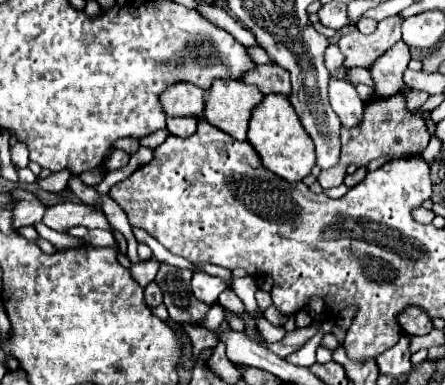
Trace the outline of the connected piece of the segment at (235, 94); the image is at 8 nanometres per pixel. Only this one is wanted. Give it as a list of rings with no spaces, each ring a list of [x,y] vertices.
[[[218,79],[208,89],[204,119],[230,137],[244,141],[250,115],[262,99],[264,95],[256,85],[236,83],[234,79]]]

